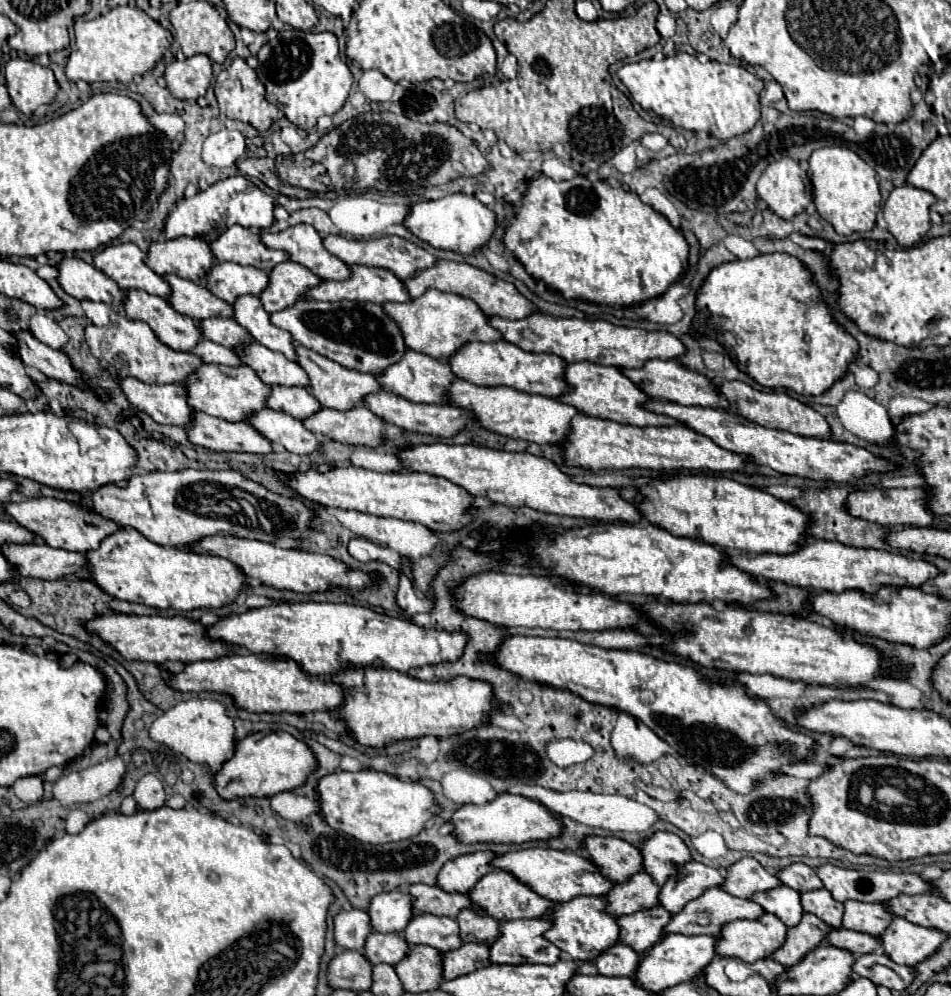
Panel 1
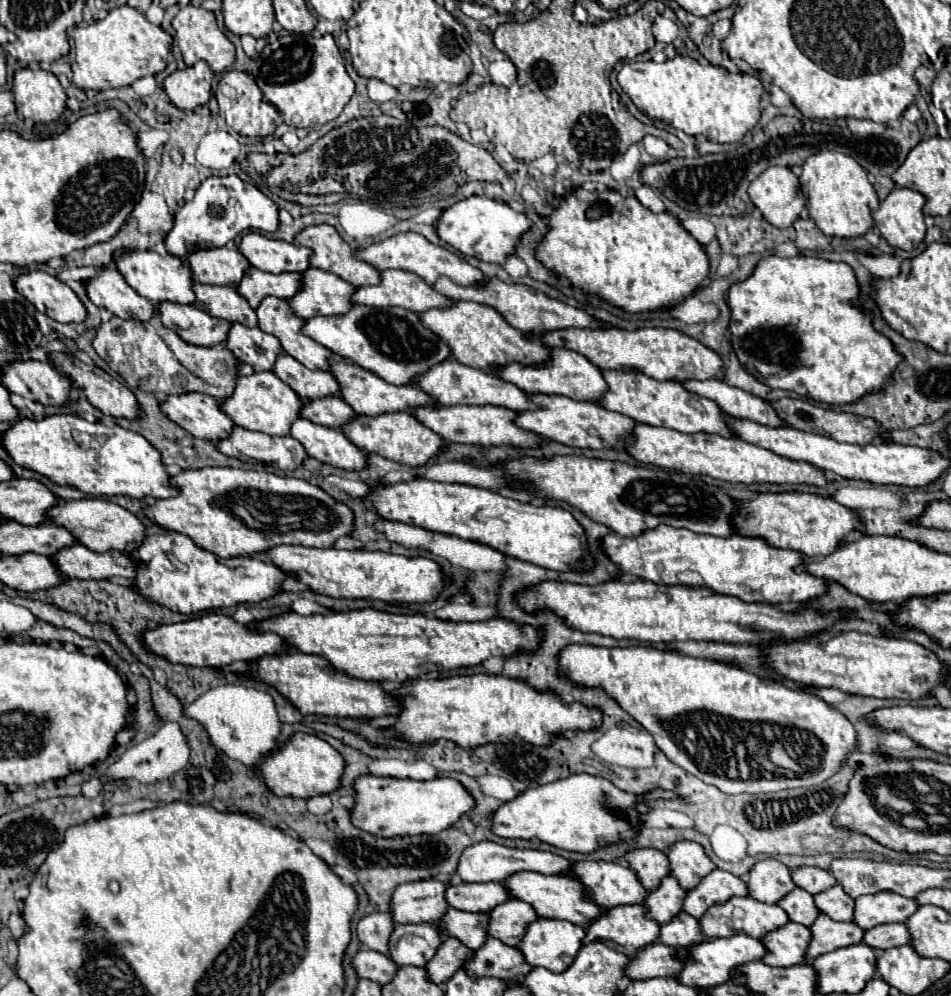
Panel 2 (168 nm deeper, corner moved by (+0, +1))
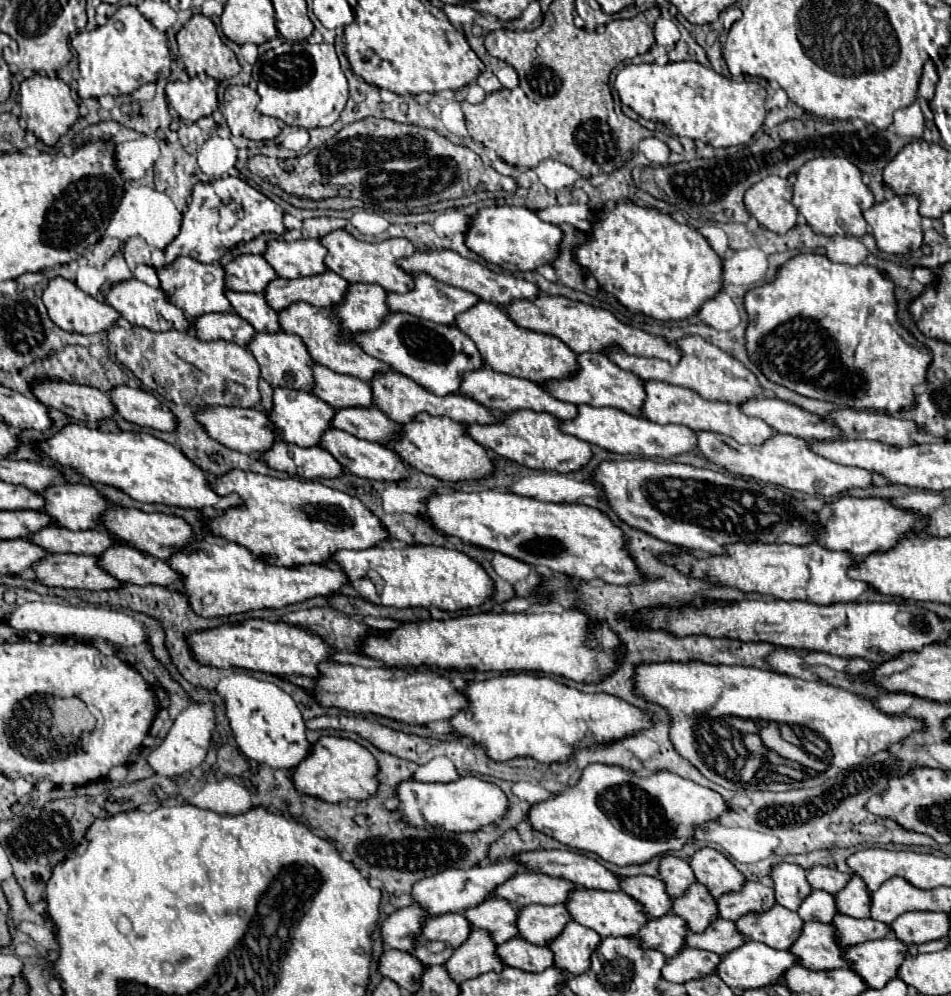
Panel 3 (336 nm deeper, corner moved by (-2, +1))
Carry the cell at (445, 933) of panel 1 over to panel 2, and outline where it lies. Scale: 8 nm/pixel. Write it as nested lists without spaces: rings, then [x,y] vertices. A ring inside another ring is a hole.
[[[448,908],[442,918],[442,928],[446,928],[446,936],[460,938],[468,948],[478,950],[484,946],[488,938],[490,914],[486,912],[464,912],[458,908]]]

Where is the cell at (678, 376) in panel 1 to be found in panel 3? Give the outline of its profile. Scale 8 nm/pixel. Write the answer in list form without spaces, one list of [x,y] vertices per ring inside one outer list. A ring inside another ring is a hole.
[[[776,398],[748,400],[748,404],[738,404],[746,416],[754,416],[772,426],[778,434],[800,436],[802,440],[836,440],[842,438],[840,430],[824,422],[818,414],[810,414],[794,404]]]

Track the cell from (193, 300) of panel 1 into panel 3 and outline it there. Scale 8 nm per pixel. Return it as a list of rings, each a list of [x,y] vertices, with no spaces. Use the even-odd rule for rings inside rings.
[[[226,292],[232,310],[248,320],[256,332],[278,332],[278,314],[266,304],[262,294],[246,294],[246,292]]]

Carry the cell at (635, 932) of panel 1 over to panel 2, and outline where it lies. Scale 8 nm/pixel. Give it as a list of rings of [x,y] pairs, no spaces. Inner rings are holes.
[[[682,912],[674,920],[670,920],[670,924],[664,924],[660,928],[662,928],[660,942],[668,944],[672,948],[678,948],[678,946],[690,948],[690,946],[696,946],[706,940],[706,936],[702,934],[700,920],[686,912]]]

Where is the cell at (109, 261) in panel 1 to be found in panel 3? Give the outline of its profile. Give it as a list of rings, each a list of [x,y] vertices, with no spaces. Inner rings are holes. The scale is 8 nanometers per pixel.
[[[178,256],[172,264],[156,270],[160,278],[160,288],[168,294],[168,300],[182,308],[188,318],[196,318],[208,312],[230,312],[232,306],[224,296],[224,270],[218,264],[202,264],[188,256]]]

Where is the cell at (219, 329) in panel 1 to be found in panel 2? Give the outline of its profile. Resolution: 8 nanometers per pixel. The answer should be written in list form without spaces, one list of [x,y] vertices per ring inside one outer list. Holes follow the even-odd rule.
[[[234,324],[230,328],[226,346],[234,352],[234,356],[238,356],[238,360],[250,364],[256,372],[270,372],[276,358],[284,352],[276,336],[242,324]]]

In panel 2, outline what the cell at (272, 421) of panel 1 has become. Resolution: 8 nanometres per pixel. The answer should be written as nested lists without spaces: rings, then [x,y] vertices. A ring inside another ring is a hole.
[[[306,418],[296,420],[290,436],[300,440],[310,458],[342,470],[364,470],[368,466],[366,452],[352,444],[342,430],[314,424]]]

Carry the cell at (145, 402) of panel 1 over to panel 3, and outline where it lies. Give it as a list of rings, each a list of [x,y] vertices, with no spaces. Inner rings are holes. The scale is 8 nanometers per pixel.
[[[200,408],[196,412],[196,420],[200,420],[200,424],[204,424],[204,430],[208,432],[208,436],[212,436],[212,440],[224,444],[226,448],[244,452],[244,454],[260,454],[264,450],[268,450],[272,446],[272,442],[276,440],[276,434],[272,432],[272,428],[268,426],[268,418],[262,410],[256,408]]]

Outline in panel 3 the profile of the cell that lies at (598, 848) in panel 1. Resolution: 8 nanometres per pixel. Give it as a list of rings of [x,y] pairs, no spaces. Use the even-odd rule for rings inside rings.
[[[664,854],[660,858],[660,878],[662,882],[666,884],[666,892],[670,898],[674,896],[682,896],[684,890],[696,882],[694,880],[694,872],[692,868],[682,860],[682,858],[676,858],[676,856],[670,856],[670,854]]]

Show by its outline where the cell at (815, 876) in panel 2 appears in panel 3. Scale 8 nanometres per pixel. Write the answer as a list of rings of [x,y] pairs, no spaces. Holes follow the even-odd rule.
[[[814,866],[808,870],[806,880],[814,890],[824,890],[828,894],[836,894],[838,890],[842,890],[846,886],[846,882],[850,880],[850,874],[844,874],[834,868],[826,868],[826,866]]]

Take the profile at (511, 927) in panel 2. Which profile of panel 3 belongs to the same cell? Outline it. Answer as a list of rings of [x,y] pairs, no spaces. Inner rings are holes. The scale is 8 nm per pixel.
[[[530,904],[518,910],[516,928],[518,936],[522,940],[528,940],[530,944],[544,946],[548,940],[558,936],[566,922],[570,922],[570,914],[566,912],[564,904],[544,906],[544,904]]]

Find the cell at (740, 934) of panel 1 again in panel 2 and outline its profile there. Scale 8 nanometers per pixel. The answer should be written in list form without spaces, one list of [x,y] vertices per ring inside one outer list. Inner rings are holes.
[[[790,922],[786,928],[778,928],[778,932],[770,932],[770,940],[762,940],[766,948],[770,948],[770,956],[762,960],[770,966],[790,968],[796,964],[806,964],[806,950],[812,940],[810,928]]]

